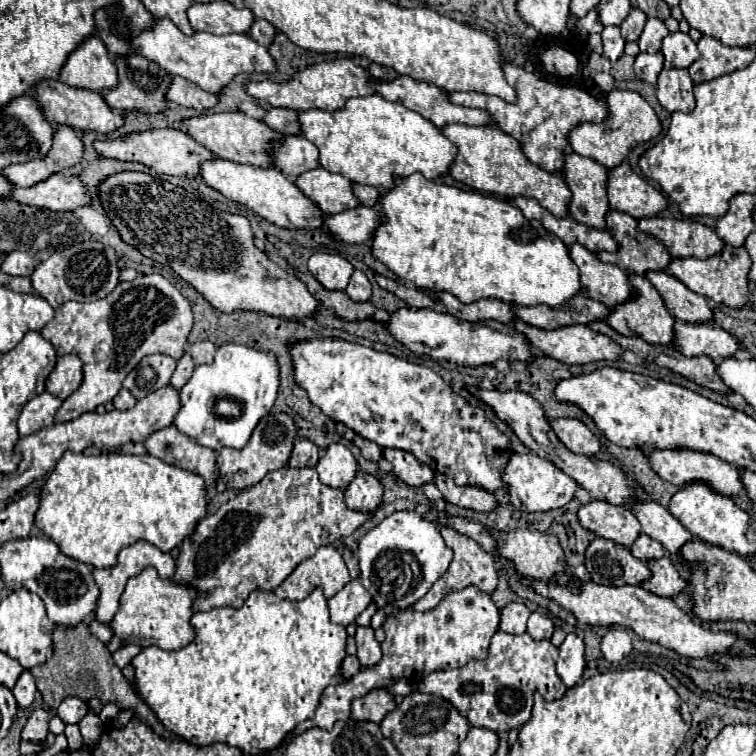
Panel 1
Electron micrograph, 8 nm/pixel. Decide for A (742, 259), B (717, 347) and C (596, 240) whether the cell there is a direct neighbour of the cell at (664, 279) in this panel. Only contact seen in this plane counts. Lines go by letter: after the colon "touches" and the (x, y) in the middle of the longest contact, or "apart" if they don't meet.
A: touches (689, 287)
B: touches (693, 323)
C: apart

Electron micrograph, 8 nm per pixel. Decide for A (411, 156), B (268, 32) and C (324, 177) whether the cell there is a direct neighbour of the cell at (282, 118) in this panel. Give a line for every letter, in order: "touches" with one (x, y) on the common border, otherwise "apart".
A: touches (300, 124)
B: apart
C: apart

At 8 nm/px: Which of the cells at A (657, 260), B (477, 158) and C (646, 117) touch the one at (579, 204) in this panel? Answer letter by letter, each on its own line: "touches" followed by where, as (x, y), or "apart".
A: touches (604, 219)
B: touches (568, 190)
C: touches (591, 158)

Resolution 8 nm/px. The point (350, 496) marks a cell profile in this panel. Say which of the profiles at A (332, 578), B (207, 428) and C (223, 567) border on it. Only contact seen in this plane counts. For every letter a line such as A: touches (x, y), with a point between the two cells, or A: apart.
A: apart
B: apart
C: touches (351, 508)

